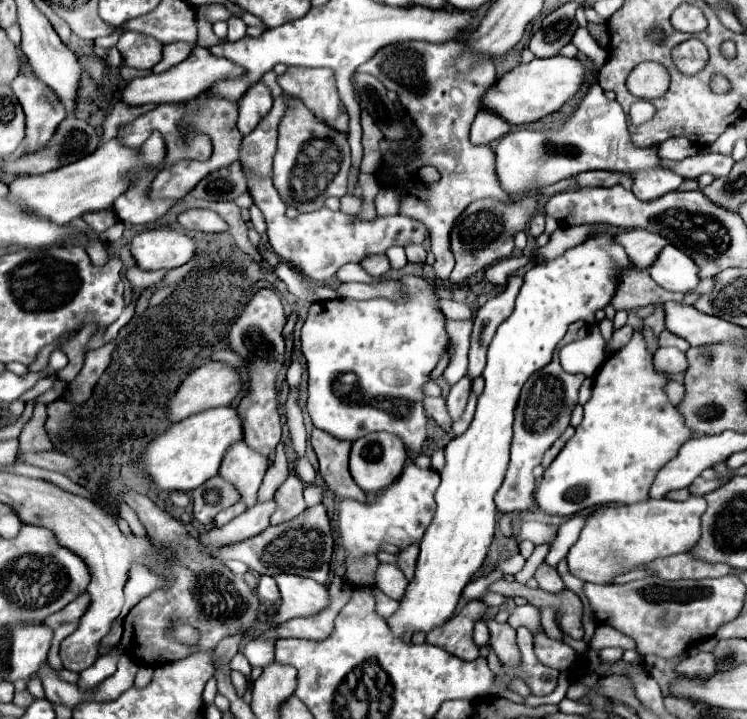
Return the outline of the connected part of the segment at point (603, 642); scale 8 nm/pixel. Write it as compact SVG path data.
M597 626L591 638L591 648L593 650L603 650L604 648L609 648L609 646L619 646L619 648L635 648L635 640L629 638L627 634L611 628L611 626Z

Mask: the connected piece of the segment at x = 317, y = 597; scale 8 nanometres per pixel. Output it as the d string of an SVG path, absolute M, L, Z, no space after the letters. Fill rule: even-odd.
M279 574L275 582L281 592L281 606L271 616L271 624L283 624L297 616L313 616L329 604L327 586L311 578Z

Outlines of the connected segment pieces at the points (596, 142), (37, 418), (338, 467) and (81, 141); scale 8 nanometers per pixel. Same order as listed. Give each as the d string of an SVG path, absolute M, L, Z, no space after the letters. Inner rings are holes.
M593 80L587 96L575 110L575 114L559 128L551 130L513 130L497 142L495 150L495 174L499 186L511 196L519 198L537 188L555 184L563 178L575 176L585 170L619 171L633 178L633 192L639 200L655 200L663 192L677 190L683 182L673 170L663 168L657 156L657 146L639 148L631 142L627 130L627 116L618 102L605 98L597 80ZM571 146L569 154L549 154L549 148Z
M39 404L33 412L33 418L25 424L23 432L19 434L19 452L47 452L53 448L53 444L49 442L49 436L45 434L45 418L47 418L47 412L45 412L45 404Z
M313 428L311 446L319 458L319 476L325 486L339 498L351 498L365 504L367 496L351 478L347 466L351 444L335 440L331 434Z
M65 118L59 124L55 136L49 140L49 144L43 150L27 156L27 158L17 158L13 162L3 162L3 172L7 172L7 174L45 174L45 172L57 170L57 168L61 168L65 164L71 164L71 162L81 160L87 154L95 152L97 146L99 146L99 140L101 140L99 132L93 126L89 126L85 120Z

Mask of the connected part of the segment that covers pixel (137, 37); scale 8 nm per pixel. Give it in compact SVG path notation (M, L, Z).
M125 32L117 42L119 52L125 58L125 66L149 70L163 58L163 44L153 36L139 32Z

